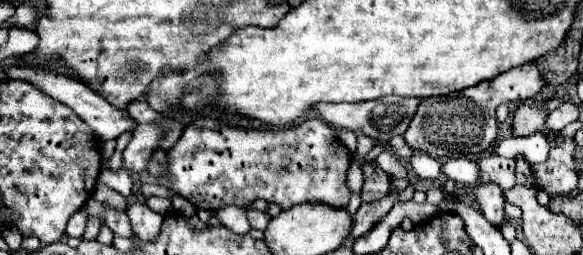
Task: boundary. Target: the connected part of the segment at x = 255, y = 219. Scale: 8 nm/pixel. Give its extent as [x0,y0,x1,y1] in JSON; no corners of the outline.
[247,207,269,229]

